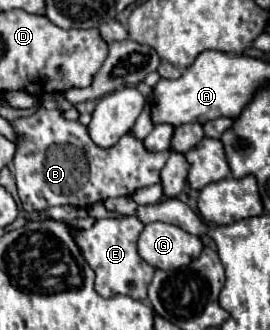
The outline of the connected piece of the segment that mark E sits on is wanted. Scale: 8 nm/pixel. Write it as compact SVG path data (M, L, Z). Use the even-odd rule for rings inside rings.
M105 217L97 219L89 229L75 229L75 243L81 249L83 257L87 259L89 267L95 271L95 289L103 297L115 295L129 295L137 301L147 299L147 287L153 279L155 269L147 265L137 255L137 237L143 229L143 223L135 217Z

